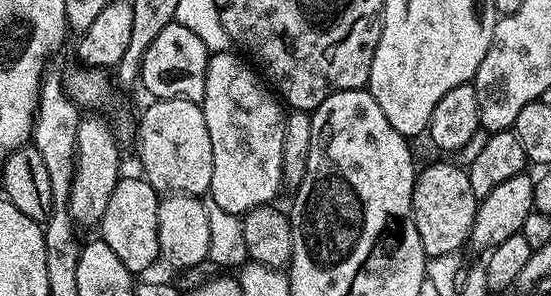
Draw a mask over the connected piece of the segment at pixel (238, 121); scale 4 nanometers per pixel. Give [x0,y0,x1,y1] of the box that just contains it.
[200,50,284,216]

